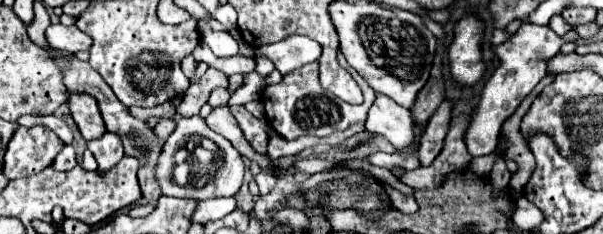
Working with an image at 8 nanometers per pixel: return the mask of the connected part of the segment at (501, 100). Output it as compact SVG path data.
M522 25L516 35L512 35L508 41L498 45L494 51L500 57L500 67L492 73L492 77L486 81L480 103L476 105L476 111L472 115L470 127L464 135L468 151L478 157L478 155L490 155L494 153L498 145L498 135L502 129L502 123L518 109L522 99L538 85L538 81L546 75L546 61L554 57L564 39L558 37L550 27L540 27L540 25Z

